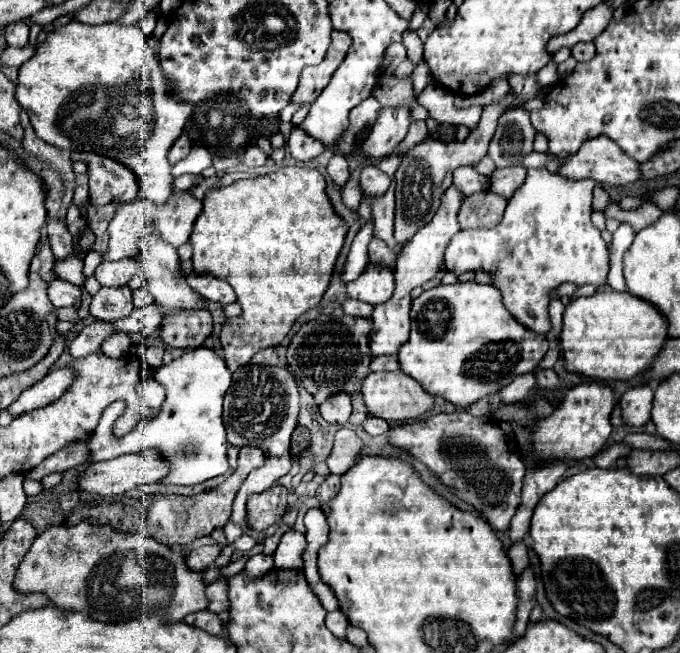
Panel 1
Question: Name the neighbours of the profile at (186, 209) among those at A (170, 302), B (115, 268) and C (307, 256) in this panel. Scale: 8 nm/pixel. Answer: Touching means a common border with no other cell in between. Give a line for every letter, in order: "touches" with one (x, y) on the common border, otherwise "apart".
A: touches (160, 240)
B: touches (121, 259)
C: touches (195, 220)

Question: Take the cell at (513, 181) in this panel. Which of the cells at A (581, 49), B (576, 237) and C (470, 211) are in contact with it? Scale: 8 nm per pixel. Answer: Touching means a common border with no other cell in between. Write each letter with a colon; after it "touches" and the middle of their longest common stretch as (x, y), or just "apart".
A: apart
B: touches (521, 186)
C: touches (498, 194)

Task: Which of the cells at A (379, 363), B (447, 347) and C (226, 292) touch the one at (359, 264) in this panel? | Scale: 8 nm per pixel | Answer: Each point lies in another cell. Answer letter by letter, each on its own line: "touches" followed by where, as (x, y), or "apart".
A: apart
B: apart
C: apart

